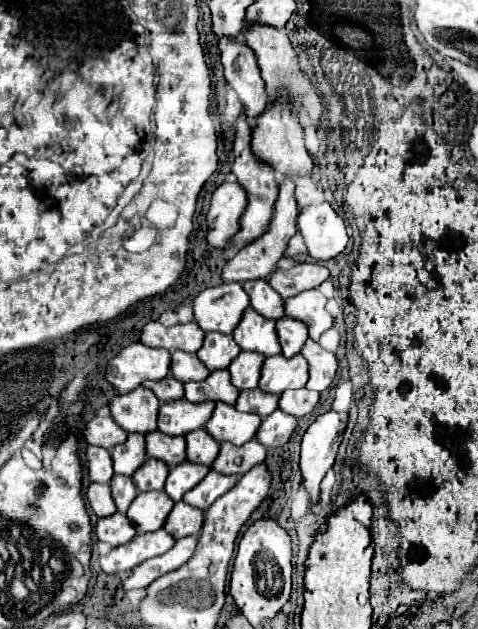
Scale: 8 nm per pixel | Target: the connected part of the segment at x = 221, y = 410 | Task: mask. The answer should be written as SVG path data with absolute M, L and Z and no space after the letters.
M218 401L212 417L206 423L206 431L216 441L230 441L234 445L244 445L256 435L260 423L262 419L256 417L256 413L240 413L236 411L236 407Z

